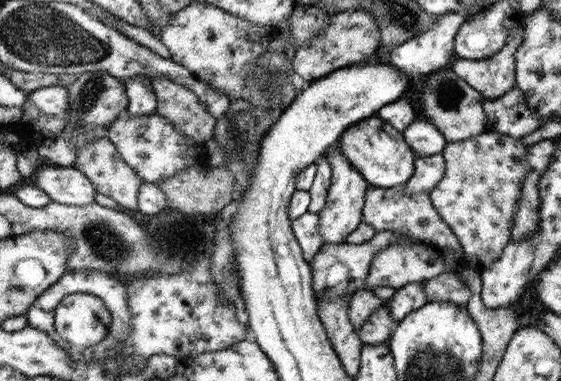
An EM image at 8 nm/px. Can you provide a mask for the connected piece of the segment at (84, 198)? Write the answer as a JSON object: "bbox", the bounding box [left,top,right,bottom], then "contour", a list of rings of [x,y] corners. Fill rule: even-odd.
{"bbox":[31,163,95,205],"contour":[[[45,163],[33,175],[31,183],[42,189],[57,203],[89,205],[95,201],[95,188],[92,180],[73,165],[59,166]]]}

